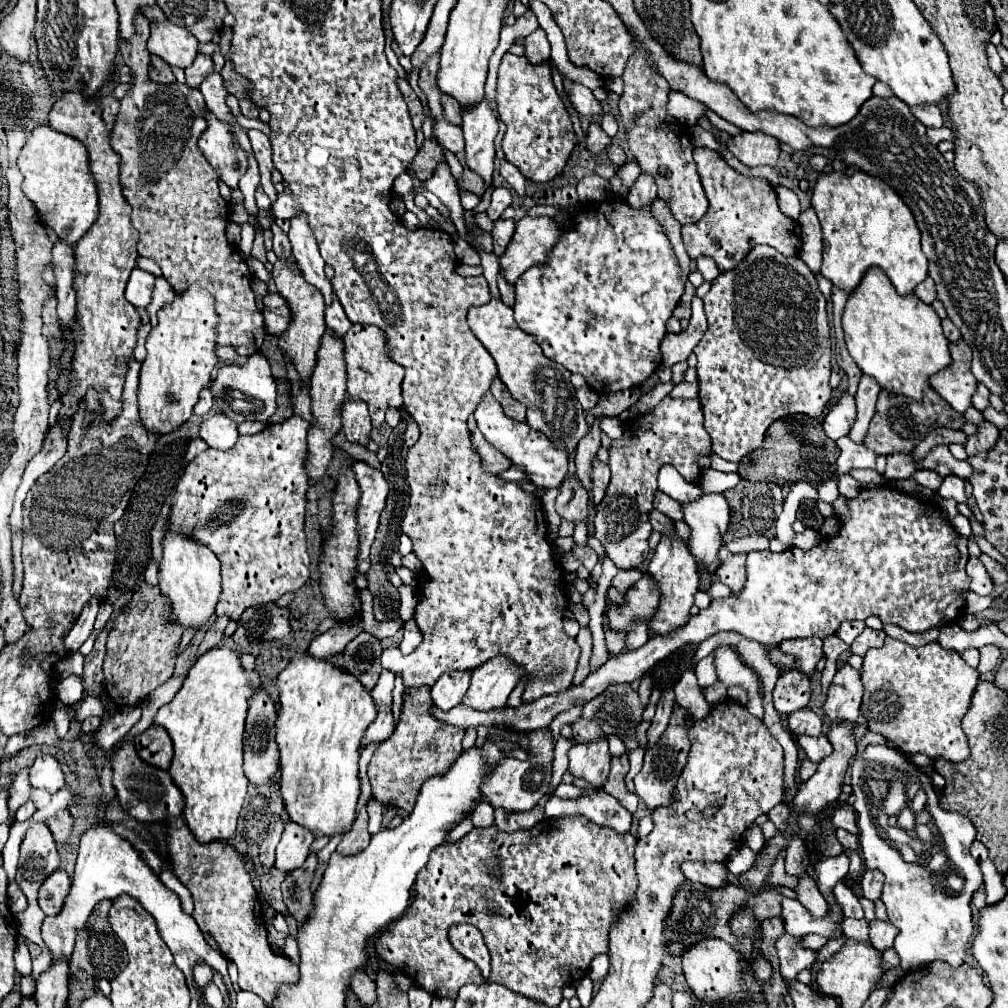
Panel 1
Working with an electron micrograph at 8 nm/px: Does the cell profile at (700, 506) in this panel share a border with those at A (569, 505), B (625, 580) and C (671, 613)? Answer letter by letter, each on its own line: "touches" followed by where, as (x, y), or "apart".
A: apart
B: apart
C: touches (693, 563)

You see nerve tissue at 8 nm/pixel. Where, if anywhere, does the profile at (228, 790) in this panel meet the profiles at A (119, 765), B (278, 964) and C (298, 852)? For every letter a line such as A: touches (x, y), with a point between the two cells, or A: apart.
A: touches (178, 790)
B: touches (194, 836)
C: apart

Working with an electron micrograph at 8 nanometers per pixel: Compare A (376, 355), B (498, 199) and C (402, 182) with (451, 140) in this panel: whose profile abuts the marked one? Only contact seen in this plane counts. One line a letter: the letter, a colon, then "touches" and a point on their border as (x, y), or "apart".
A: apart
B: apart
C: apart

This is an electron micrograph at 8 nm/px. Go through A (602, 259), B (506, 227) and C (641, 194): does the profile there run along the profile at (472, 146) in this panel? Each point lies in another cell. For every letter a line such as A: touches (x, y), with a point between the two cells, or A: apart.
A: apart
B: apart
C: apart

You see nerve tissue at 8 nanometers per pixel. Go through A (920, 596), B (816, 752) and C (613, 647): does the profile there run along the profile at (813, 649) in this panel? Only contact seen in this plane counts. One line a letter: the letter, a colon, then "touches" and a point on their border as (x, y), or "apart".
A: touches (802, 637)
B: apart
C: apart

